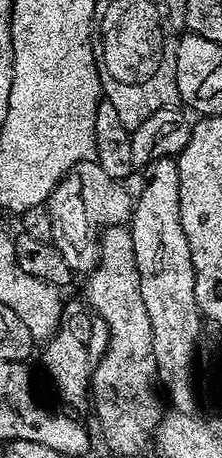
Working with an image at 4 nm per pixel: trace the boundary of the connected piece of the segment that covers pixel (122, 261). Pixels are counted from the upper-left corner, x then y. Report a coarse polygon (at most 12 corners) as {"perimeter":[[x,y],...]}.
{"perimeter":[[131,228],[99,234],[87,274],[108,328],[90,400],[108,441],[162,420]]}

